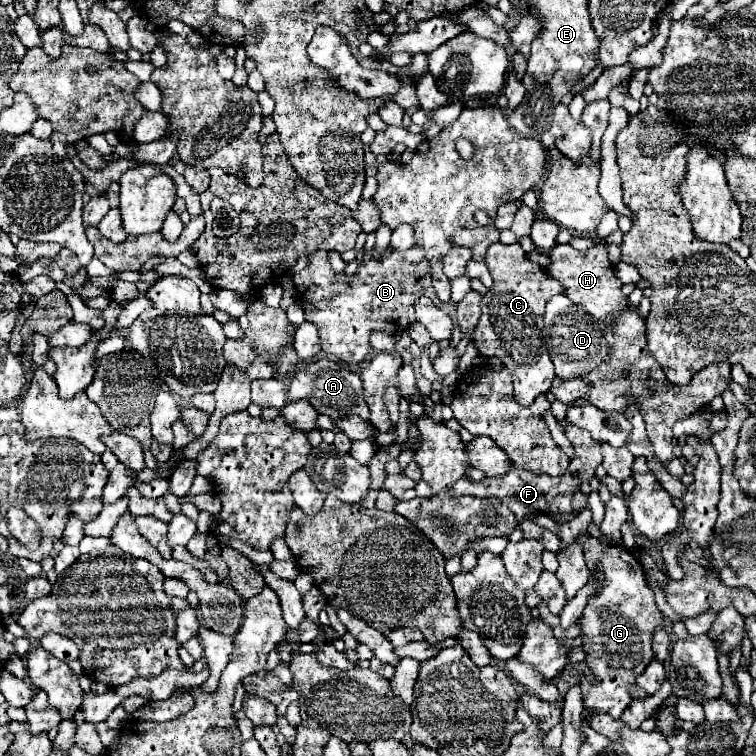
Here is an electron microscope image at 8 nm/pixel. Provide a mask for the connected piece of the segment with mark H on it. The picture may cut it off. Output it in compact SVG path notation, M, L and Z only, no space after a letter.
M557 244L549 252L549 260L551 260L551 264L547 264L545 272L551 278L555 278L557 282L561 282L565 286L565 296L573 304L583 306L593 318L597 318L597 320L613 318L613 316L619 316L629 306L627 296L621 292L623 282L617 280L615 266L609 262L605 246L595 246L591 250L571 254L569 244Z

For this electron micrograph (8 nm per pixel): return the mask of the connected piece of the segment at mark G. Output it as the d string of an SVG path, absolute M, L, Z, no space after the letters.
M587 532L579 534L575 542L583 546L585 562L591 576L595 576L597 572L603 574L601 590L589 598L581 618L577 620L581 628L581 648L587 654L585 664L597 680L595 684L591 684L585 674L581 674L585 706L583 716L605 712L613 718L619 718L633 700L629 690L635 686L637 676L641 676L653 660L653 634L657 628L665 628L665 616L657 608L655 596L647 586L643 566L631 550L627 550L625 546L603 544Z

